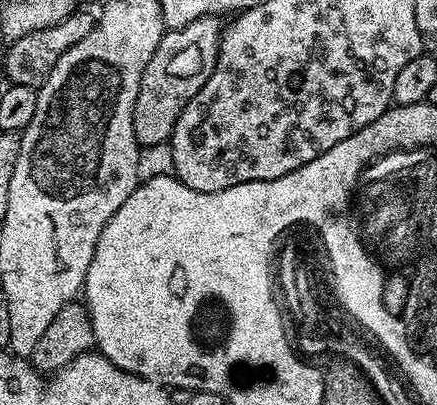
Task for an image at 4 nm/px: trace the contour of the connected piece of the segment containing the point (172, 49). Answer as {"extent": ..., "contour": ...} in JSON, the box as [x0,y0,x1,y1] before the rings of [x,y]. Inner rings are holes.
{"extent":[134,16,222,146],"contour":[[[219,16],[199,17],[176,28],[180,29],[169,28],[165,32],[158,51],[150,55],[150,63],[146,63],[146,71],[142,71],[142,83],[134,103],[134,135],[141,146],[162,144],[171,138],[178,115],[182,115],[186,103],[198,95],[216,66],[222,32]]]}

